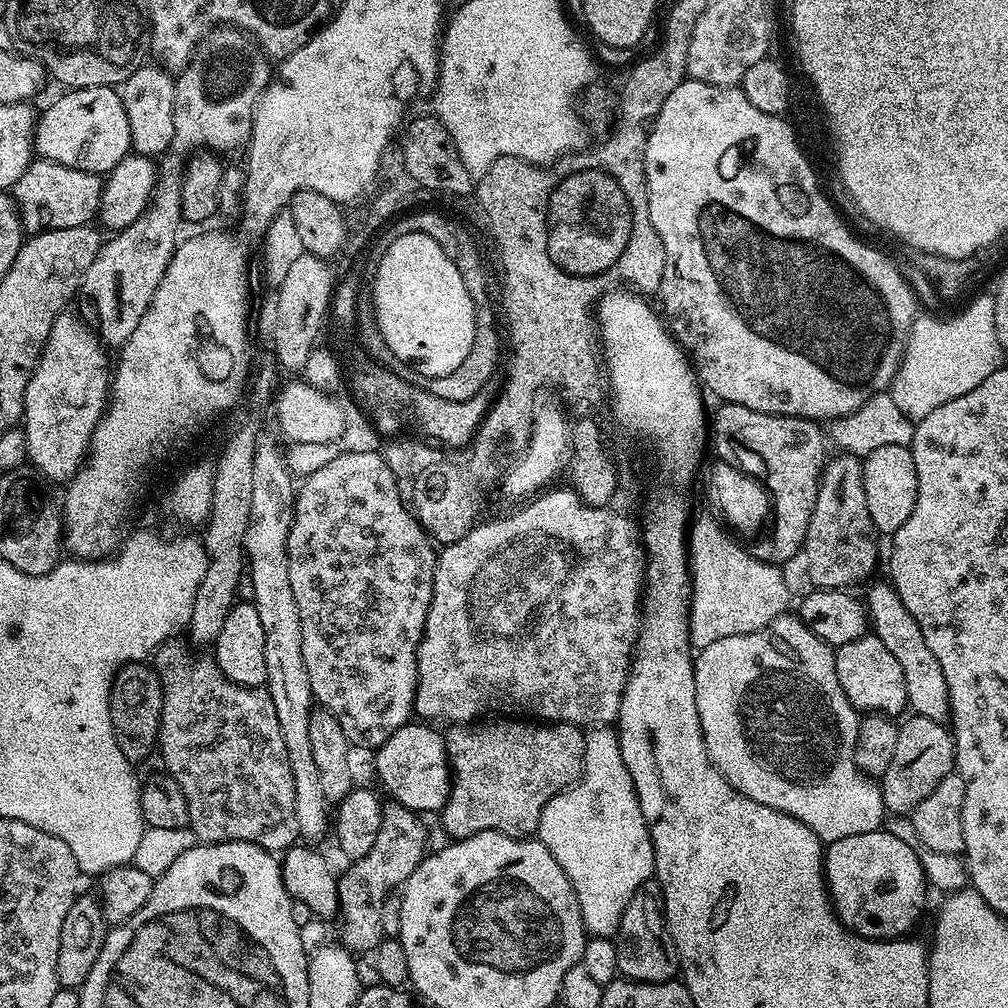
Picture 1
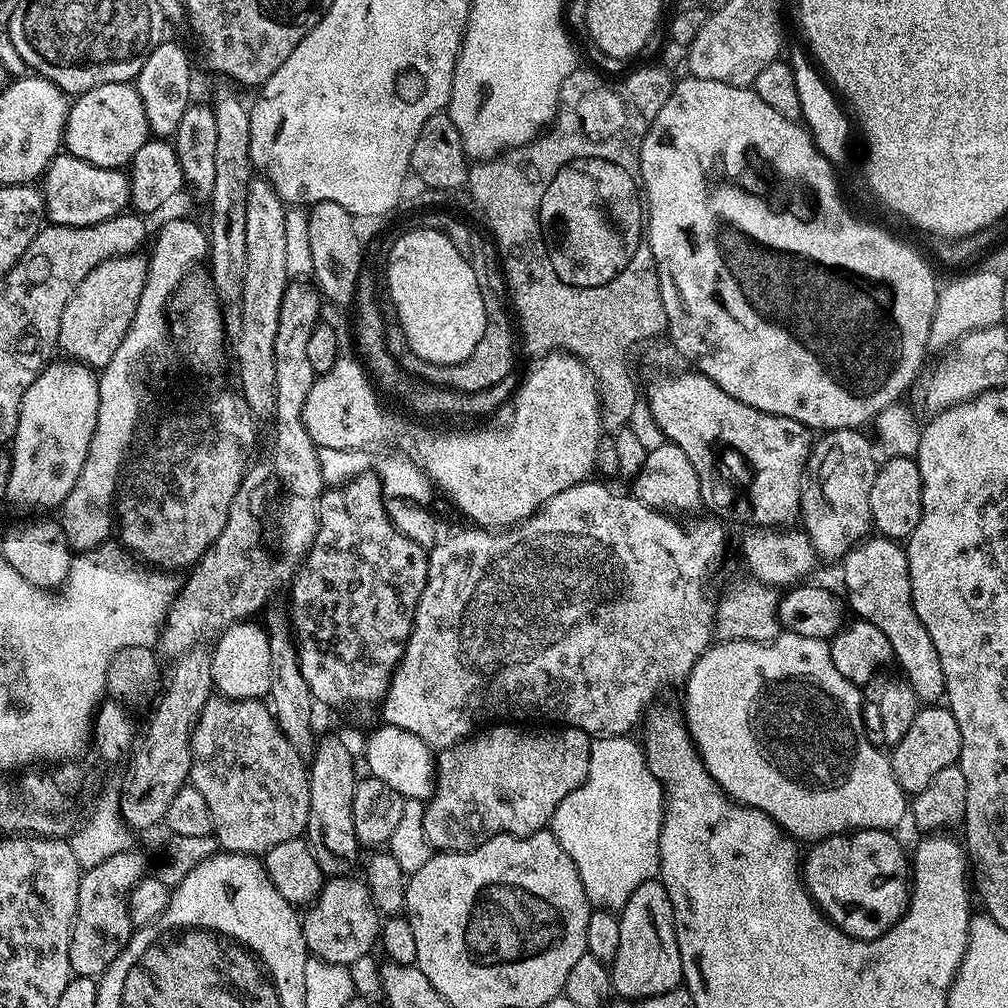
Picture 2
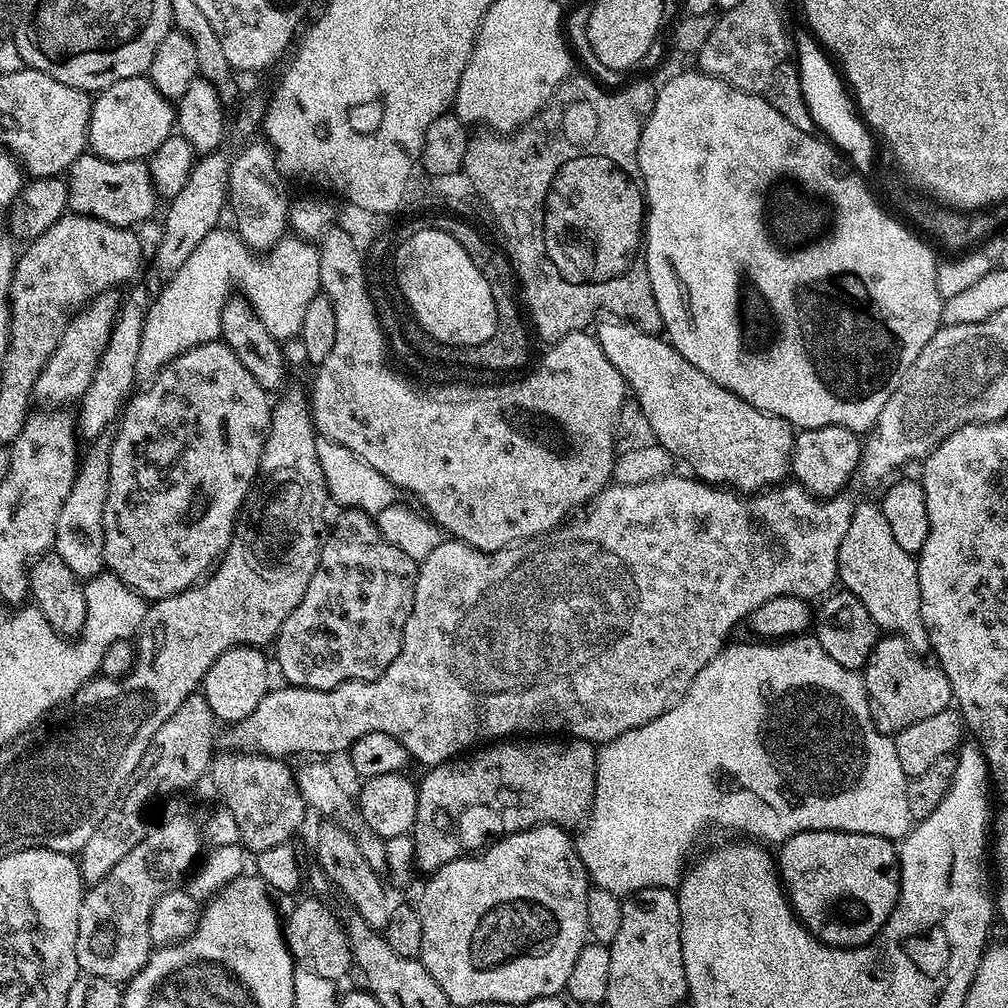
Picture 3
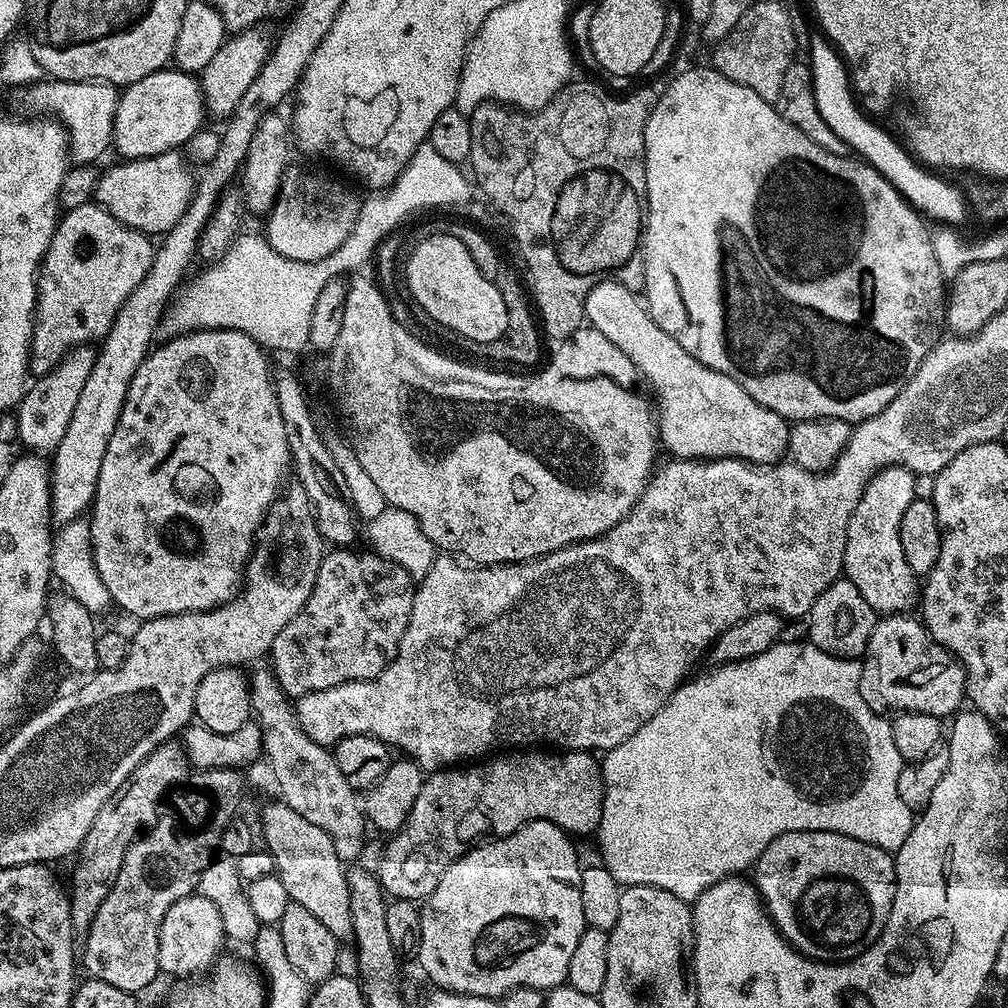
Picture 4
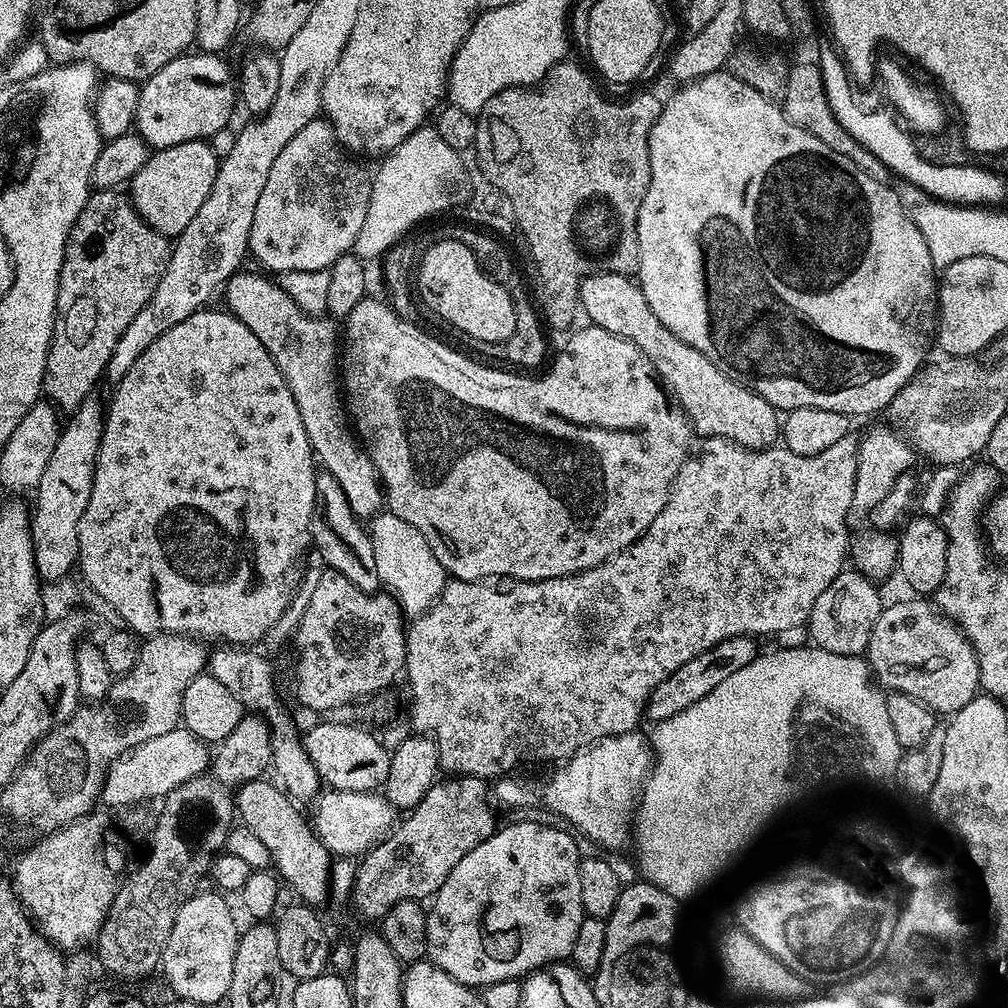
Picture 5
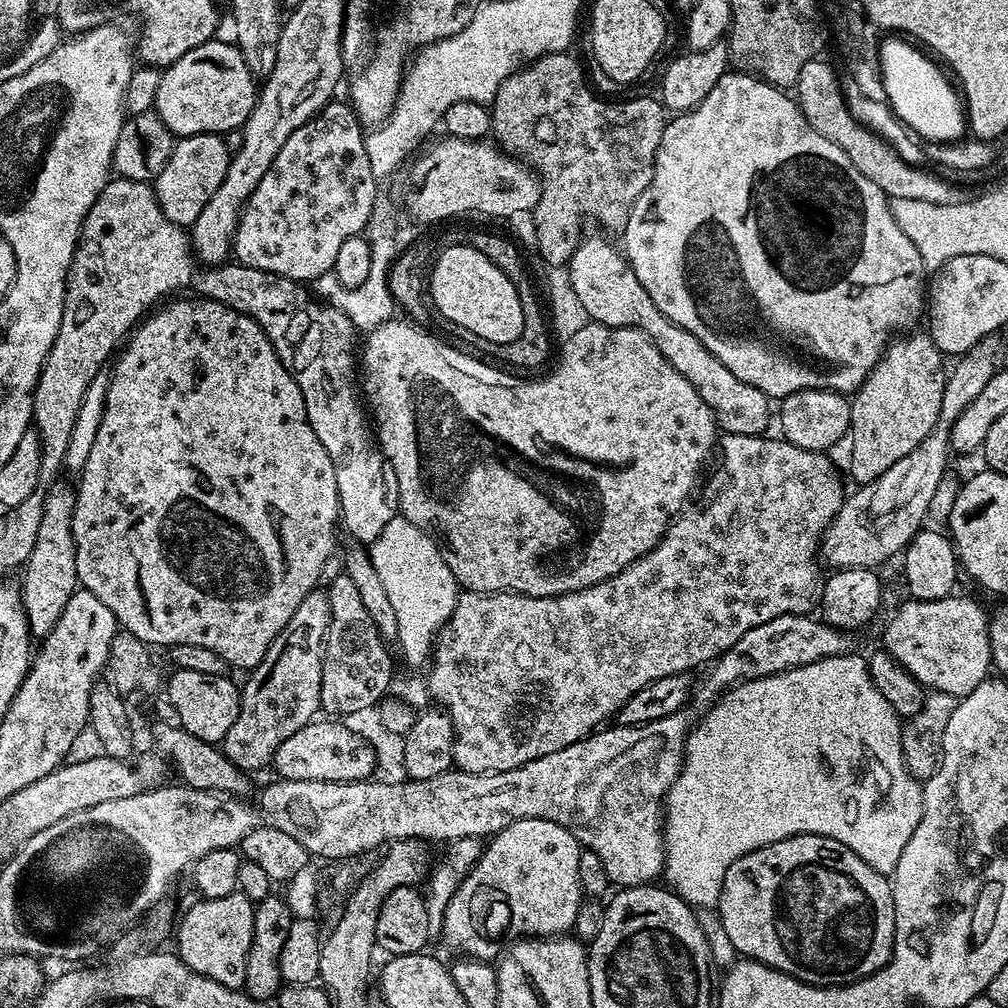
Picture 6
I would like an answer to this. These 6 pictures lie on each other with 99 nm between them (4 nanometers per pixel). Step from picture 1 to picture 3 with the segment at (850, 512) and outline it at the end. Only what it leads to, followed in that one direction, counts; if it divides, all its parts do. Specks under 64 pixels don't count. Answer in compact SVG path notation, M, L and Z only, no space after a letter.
M822 426L797 431L792 441L791 475L795 483L801 484L814 496L821 498L839 496L847 489L844 487L857 475L861 447L861 437L842 426Z

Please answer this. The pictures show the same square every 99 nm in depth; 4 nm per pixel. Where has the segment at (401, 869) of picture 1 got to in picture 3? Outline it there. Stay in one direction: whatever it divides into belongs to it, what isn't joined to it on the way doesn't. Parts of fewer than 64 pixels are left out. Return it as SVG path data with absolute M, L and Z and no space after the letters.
M304 900L301 904L293 903L282 927L284 940L288 944L288 953L299 967L337 982L345 979L353 965L352 951L339 915L332 916L331 910L320 900Z

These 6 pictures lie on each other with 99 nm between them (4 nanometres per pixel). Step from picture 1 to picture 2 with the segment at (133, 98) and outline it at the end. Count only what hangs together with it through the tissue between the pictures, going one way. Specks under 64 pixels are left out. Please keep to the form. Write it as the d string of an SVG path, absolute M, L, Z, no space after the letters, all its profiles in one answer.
M171 38L161 40L158 46L146 58L146 66L136 76L134 86L142 98L142 106L146 106L146 122L149 133L156 138L175 137L178 122L182 122L182 114L186 114L192 96L192 64L188 61L188 52Z

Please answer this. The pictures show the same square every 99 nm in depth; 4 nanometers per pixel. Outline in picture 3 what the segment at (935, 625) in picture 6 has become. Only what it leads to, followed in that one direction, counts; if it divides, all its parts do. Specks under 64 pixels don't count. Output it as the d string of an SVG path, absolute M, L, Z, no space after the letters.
M884 634L877 639L862 675L872 721L880 732L895 734L930 714L938 714L953 703L952 687L939 663L913 652L900 636Z

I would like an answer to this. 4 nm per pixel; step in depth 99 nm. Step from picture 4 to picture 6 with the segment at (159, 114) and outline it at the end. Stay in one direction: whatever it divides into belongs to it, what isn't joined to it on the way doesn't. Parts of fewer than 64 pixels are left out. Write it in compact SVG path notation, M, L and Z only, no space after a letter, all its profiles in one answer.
M213 38L207 40L202 46L194 46L178 62L167 65L161 71L158 84L158 94L154 111L160 117L160 121L172 131L173 137L183 138L186 136L197 136L203 132L214 132L217 134L235 133L243 129L250 110L254 110L258 95L258 80L247 68L243 60L243 54L235 43Z

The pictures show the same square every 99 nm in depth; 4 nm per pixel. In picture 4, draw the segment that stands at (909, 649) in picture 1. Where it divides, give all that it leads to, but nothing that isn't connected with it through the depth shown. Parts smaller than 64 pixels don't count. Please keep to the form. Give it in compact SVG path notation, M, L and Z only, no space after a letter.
M883 468L866 486L846 526L843 575L858 586L862 598L866 598L878 614L908 614L922 600L921 581L917 572L910 570L906 554L902 554L900 537L902 514L906 512L906 506L916 499L915 482L916 477L909 468Z

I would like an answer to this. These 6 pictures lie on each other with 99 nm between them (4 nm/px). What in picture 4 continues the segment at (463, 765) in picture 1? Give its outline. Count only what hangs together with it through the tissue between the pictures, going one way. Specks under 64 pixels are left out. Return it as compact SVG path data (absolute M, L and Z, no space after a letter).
M516 750L511 754L493 755L483 762L473 763L471 766L453 766L443 770L436 770L431 774L425 775L422 790L418 790L418 798L414 798L414 806L410 810L406 822L396 831L391 839L389 839L392 841L387 841L387 843L383 845L383 852L379 860L378 879L381 886L384 887L385 893L387 893L389 897L397 900L411 900L413 902L423 901L425 897L427 897L430 889L434 886L438 886L438 878L442 878L442 874L446 874L446 870L456 861L456 858L464 855L464 853L467 852L469 848L473 847L481 838L509 836L510 834L514 834L522 826L526 826L535 820L548 820L552 824L557 824L559 828L563 828L565 832L575 834L577 837L579 837L578 835L588 836L591 832L593 835L593 833L599 829L600 819L602 818L602 806L606 799L606 780L602 775L601 761L599 759L596 761L596 758L597 757L591 752L564 750L557 754L552 750Z

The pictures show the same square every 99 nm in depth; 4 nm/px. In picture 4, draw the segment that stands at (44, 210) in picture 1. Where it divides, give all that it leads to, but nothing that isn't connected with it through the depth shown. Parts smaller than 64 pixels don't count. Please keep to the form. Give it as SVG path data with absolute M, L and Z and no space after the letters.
M174 151L119 163L99 173L94 193L95 203L114 214L118 222L149 237L156 238L170 231L174 222L186 214L186 206L192 197L194 172L191 172L193 169L189 161L179 151Z

